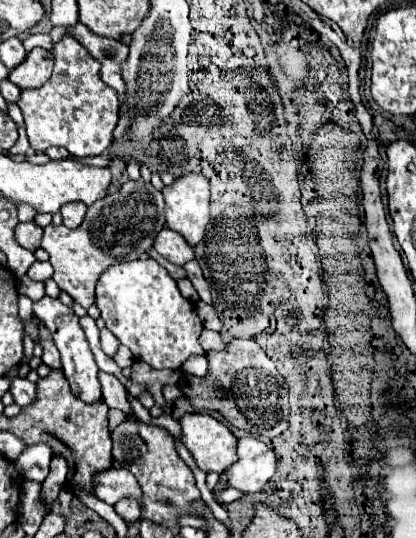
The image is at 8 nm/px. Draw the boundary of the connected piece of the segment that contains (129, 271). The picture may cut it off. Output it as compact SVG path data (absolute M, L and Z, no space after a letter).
M154 259L118 263L102 273L96 287L96 305L106 327L132 351L134 359L154 369L180 369L190 355L204 353L198 343L204 327L194 305L180 295L176 281Z

